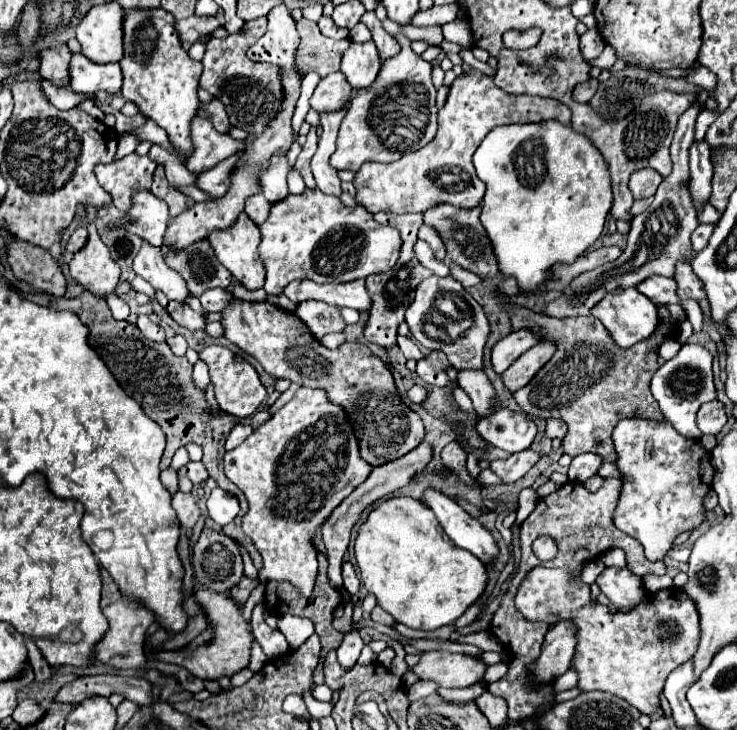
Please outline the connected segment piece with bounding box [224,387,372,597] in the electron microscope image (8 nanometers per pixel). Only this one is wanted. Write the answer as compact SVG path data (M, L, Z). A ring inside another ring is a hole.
M300 387L292 401L276 411L264 425L260 425L240 447L224 455L226 477L242 489L248 499L248 513L244 515L244 533L254 541L264 559L264 567L258 573L262 583L266 581L290 581L302 595L310 597L318 567L318 549L314 543L316 531L332 515L332 511L370 475L372 467L360 459L358 441L348 423L346 413L328 403L326 391Z

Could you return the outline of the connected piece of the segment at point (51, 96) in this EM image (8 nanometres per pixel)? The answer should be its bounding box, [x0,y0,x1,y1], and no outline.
[40,81,82,109]

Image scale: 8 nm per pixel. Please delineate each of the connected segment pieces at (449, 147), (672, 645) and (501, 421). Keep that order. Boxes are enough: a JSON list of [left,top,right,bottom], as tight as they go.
[[354,69,570,215],[516,567,700,713],[476,409,536,453]]

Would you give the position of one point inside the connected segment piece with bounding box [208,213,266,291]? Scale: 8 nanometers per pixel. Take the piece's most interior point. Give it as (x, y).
(237, 249)

